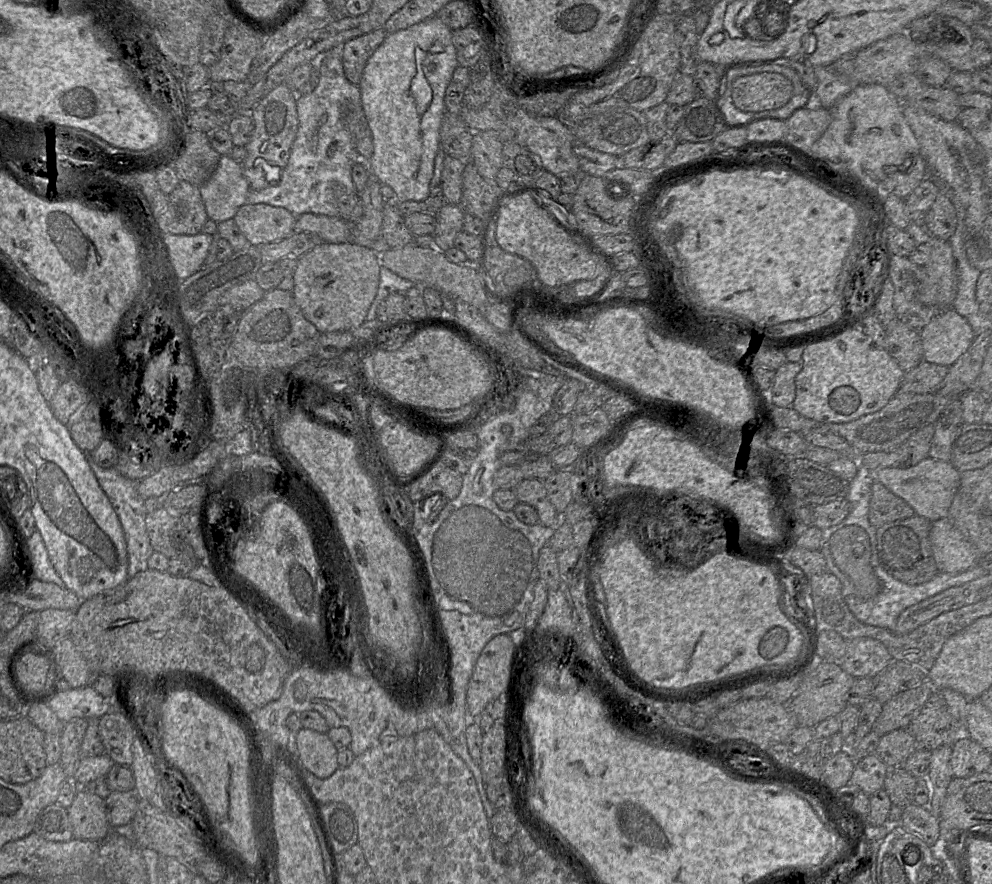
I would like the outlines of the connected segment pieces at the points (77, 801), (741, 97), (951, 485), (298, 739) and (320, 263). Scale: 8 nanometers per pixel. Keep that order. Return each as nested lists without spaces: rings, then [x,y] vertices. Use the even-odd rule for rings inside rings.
[[[78,788],[68,815],[74,839],[102,841],[111,832],[105,799],[83,788]]]
[[[759,72],[736,78],[732,83],[732,104],[743,112],[764,111],[764,115],[773,116],[774,109],[782,107],[791,98],[793,85],[784,75],[779,73]]]
[[[930,456],[909,468],[886,467],[873,474],[874,481],[881,482],[892,493],[904,499],[914,509],[916,515],[930,521],[948,517],[961,480],[961,472],[950,461],[940,461]]]
[[[302,728],[295,734],[295,751],[301,765],[320,779],[329,778],[338,768],[338,750],[327,733]]]
[[[354,241],[323,242],[297,259],[293,273],[293,298],[304,317],[320,333],[350,331],[359,327],[379,287],[380,255]]]

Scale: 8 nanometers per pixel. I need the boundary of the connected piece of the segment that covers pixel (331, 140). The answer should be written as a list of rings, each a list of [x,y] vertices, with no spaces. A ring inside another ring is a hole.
[[[341,47],[332,48],[325,53],[318,60],[318,70],[320,80],[316,88],[309,94],[296,94],[298,129],[279,182],[259,191],[249,188],[246,204],[265,203],[283,207],[295,216],[312,213],[340,217],[339,199],[357,192],[352,181],[351,170],[353,165],[362,159],[355,148],[351,133],[344,126],[344,113],[346,113],[347,104],[353,104],[354,107],[362,106],[360,89],[357,85],[350,83],[344,74]]]

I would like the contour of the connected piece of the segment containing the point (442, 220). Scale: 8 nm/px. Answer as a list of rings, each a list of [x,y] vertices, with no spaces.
[[[446,203],[435,215],[434,247],[445,252],[453,247],[456,235],[463,230],[465,212],[460,205]]]

